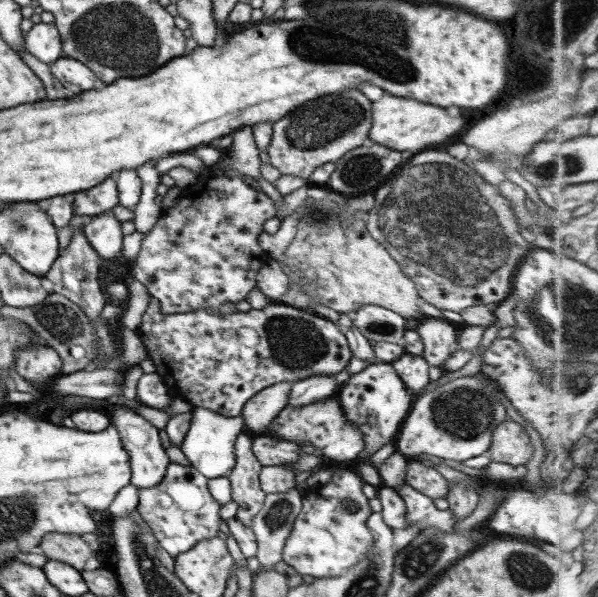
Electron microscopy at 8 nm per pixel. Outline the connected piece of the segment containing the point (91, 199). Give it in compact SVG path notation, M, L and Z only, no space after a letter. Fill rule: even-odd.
M106 178L99 186L85 190L81 196L75 194L73 203L74 214L79 216L97 216L102 213L111 212L117 205L118 190L113 178Z

